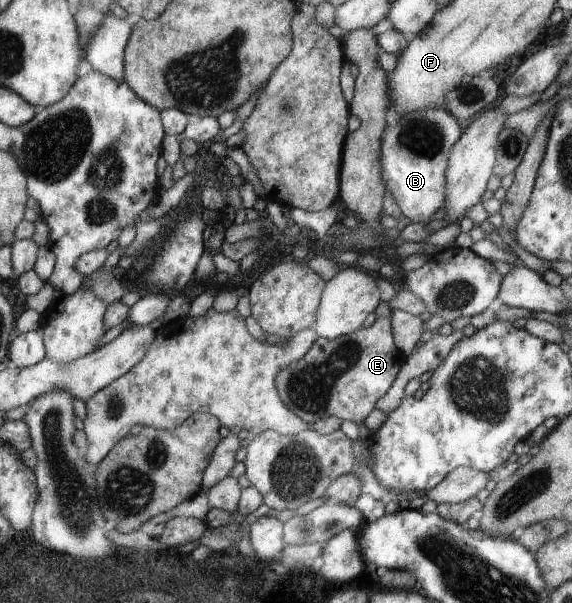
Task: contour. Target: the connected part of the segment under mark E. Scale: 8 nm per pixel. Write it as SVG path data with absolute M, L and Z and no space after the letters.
M376 319L369 328L354 331L335 339L318 337L311 349L299 362L287 366L277 379L278 391L284 403L307 423L321 420L325 416L337 416L363 424L365 417L375 409L377 399L381 399L393 387L403 367L403 352L397 347L391 332L390 319Z

